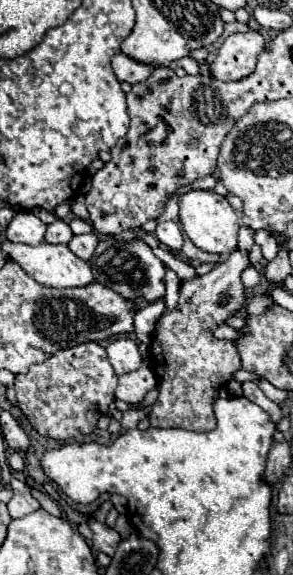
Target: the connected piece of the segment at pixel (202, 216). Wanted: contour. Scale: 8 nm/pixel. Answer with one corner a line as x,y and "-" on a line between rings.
188,191
180,197
180,223
188,239
202,251
208,253
230,253
236,249
238,243
238,229
240,221
226,197
220,197
210,191

